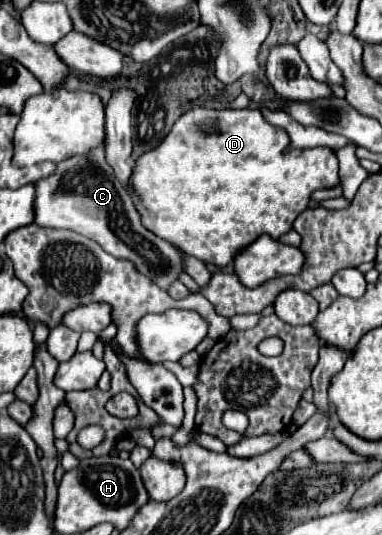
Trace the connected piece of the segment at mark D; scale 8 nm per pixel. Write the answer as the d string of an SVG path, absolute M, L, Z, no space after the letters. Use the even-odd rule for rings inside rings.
M192 108L188 112L182 114L182 118L176 120L176 124L172 126L172 130L168 132L168 136L154 148L144 152L132 170L130 176L130 188L132 188L132 200L134 200L134 208L140 214L142 226L146 226L150 232L154 232L158 238L168 240L170 244L174 244L178 250L182 250L184 254L190 254L206 264L214 264L214 266L228 266L234 256L244 250L248 244L252 244L260 234L268 234L272 238L280 238L282 234L286 234L292 228L292 222L296 220L296 216L306 210L308 202L310 202L310 194L318 188L328 188L328 186L338 186L338 160L334 150L330 148L294 148L288 150L290 146L290 138L286 136L286 132L282 128L270 126L264 116L260 114L260 110L256 108L244 108L244 110L212 110L212 108Z

